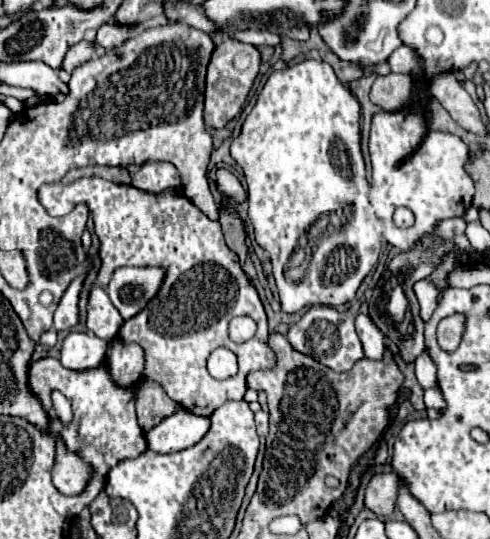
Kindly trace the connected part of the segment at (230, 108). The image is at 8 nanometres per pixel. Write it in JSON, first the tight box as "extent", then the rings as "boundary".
{"extent":[204,38,260,128],"boundary":[[[224,38],[216,44],[210,64],[206,70],[206,90],[204,90],[204,124],[210,128],[224,128],[232,118],[236,118],[246,102],[246,96],[260,70],[260,52],[252,44],[238,42],[236,38]]]}

